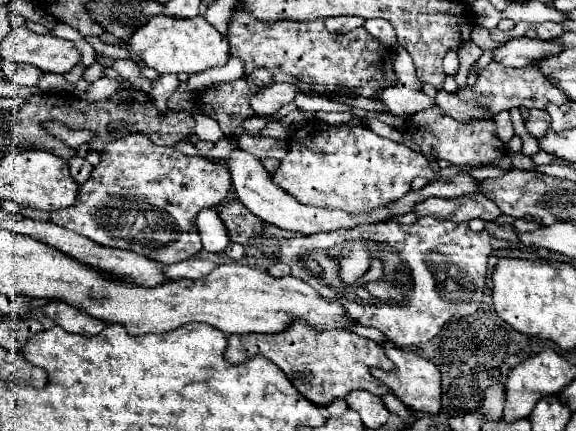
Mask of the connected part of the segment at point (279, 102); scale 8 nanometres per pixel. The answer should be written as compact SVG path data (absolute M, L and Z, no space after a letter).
M271 84L267 88L261 88L253 98L251 98L251 106L257 114L273 114L279 108L287 106L289 102L295 100L297 96L297 86L293 84Z

